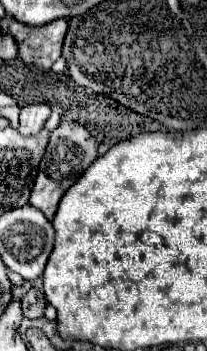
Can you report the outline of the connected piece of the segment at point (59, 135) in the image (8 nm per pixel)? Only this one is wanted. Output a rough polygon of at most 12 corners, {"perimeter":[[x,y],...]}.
{"perimeter":[[63,119],[51,133],[29,205],[51,221],[97,159],[97,141]]}

